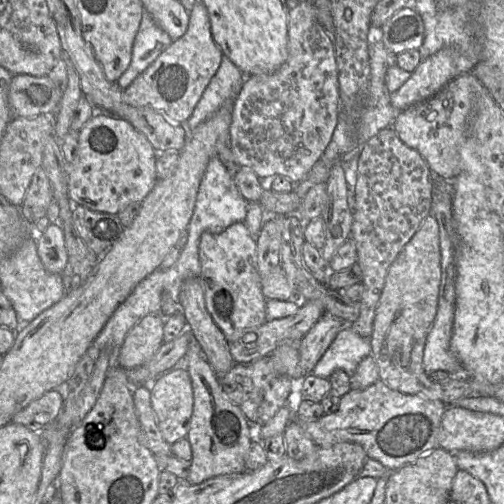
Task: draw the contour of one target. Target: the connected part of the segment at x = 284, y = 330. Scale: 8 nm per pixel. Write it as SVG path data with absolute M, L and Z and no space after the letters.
M302 301L296 314L267 321L229 343L231 356L237 364L249 364L268 356L285 342L301 340L324 314L320 303Z

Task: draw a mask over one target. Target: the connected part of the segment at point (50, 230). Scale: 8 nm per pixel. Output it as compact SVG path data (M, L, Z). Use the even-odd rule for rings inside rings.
M51 223L41 236L34 234L34 238L37 253L45 269L53 274L61 274L69 260L63 229Z

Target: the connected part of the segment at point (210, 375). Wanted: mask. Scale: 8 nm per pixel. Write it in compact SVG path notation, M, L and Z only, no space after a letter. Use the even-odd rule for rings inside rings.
M193 336L181 364L190 376L193 389L193 410L186 436L191 445L192 459L189 474L184 481L196 485L216 476L245 471L245 460L254 439L254 428L240 407L232 403L223 391L219 378Z

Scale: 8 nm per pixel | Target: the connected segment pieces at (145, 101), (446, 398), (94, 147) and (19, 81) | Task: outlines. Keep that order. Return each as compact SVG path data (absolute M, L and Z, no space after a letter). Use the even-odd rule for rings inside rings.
M197 1L189 12L186 33L173 43L123 91L124 101L134 107L149 107L171 122L184 124L191 117L211 79L216 74L224 54L211 33L206 7Z
M429 215L388 269L373 321L373 330L370 337L371 356L377 364L379 378L391 389L405 394L420 395L429 399L440 400L446 405L451 405L462 398L463 390L467 386L465 375L460 376L459 379L450 378L448 380L435 381L430 379L423 367L426 338L437 313L440 281L439 226L435 217Z
M96 112L78 132L78 162L69 173L71 200L95 212L118 215L133 203L142 203L154 188L157 152L129 122Z
M13 75L8 97L13 118L51 116L59 107L62 90L47 76Z

